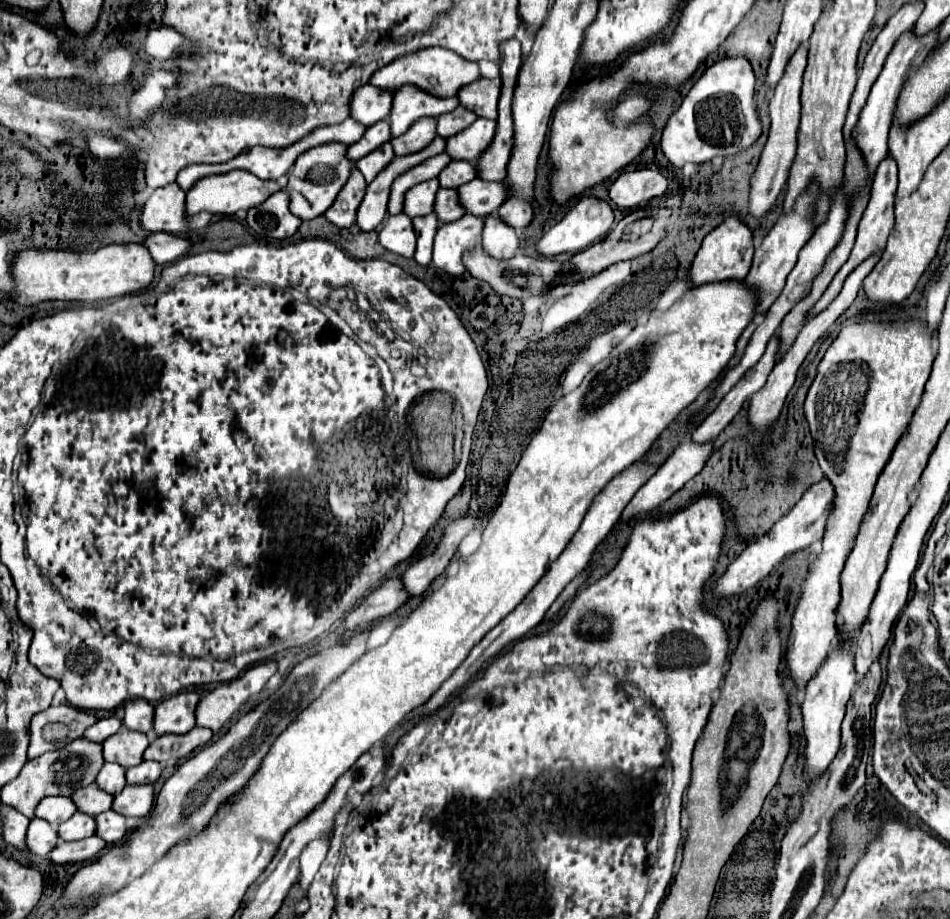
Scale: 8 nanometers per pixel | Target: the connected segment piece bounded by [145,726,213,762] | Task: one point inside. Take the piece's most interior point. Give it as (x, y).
(163, 747)

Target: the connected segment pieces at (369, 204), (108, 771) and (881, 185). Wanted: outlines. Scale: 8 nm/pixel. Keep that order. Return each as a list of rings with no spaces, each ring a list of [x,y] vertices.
[[[437,136],[435,142],[431,142],[431,146],[427,146],[427,150],[421,150],[419,154],[409,154],[407,158],[395,158],[395,162],[391,162],[391,166],[387,166],[387,170],[383,170],[383,174],[379,174],[379,178],[375,178],[375,182],[371,182],[367,186],[367,194],[357,210],[359,228],[375,230],[385,220],[393,180],[397,176],[401,176],[403,172],[411,170],[413,166],[417,166],[419,162],[425,162],[427,158],[445,152],[445,144],[447,144],[445,138]]]
[[[105,764],[97,776],[97,786],[109,794],[119,794],[125,788],[125,768],[119,764]]]
[[[887,156],[887,158],[879,164],[879,170],[877,170],[877,174],[875,174],[875,178],[873,178],[869,204],[867,204],[867,208],[865,208],[865,212],[863,212],[863,216],[861,216],[861,222],[859,222],[859,228],[857,228],[855,246],[853,246],[853,250],[851,250],[851,254],[849,254],[849,260],[839,268],[839,272],[835,274],[835,278],[831,280],[831,284],[827,286],[827,290],[823,292],[823,296],[811,306],[811,310],[807,312],[807,320],[813,318],[813,316],[817,316],[819,312],[823,312],[823,310],[833,302],[833,298],[841,292],[845,278],[847,278],[863,260],[871,258],[873,254],[877,254],[877,252],[881,252],[881,250],[885,248],[885,242],[887,242],[889,232],[891,232],[891,222],[895,222],[895,214],[893,214],[893,210],[895,210],[895,208],[893,208],[893,206],[895,206],[895,186],[897,186],[897,166],[895,166],[893,158]]]

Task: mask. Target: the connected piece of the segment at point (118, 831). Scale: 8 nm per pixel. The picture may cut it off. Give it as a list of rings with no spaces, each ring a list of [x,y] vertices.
[[[107,810],[103,814],[97,816],[97,836],[101,836],[107,844],[119,844],[127,838],[127,824],[125,824],[125,816],[117,814],[115,810]]]

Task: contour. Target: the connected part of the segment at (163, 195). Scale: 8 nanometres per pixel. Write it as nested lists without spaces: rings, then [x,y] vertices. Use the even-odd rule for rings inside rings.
[[[177,182],[171,186],[157,188],[143,206],[141,224],[149,232],[169,232],[181,234],[191,232],[185,214],[185,192]]]

